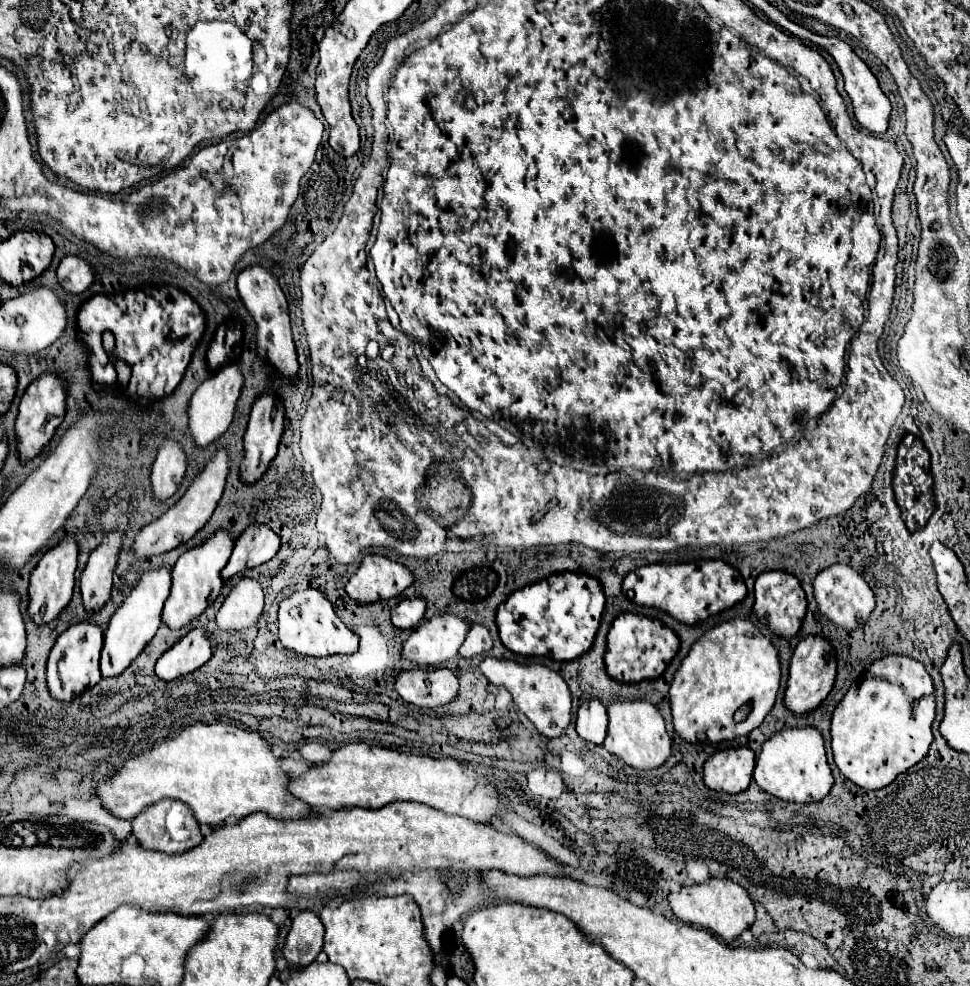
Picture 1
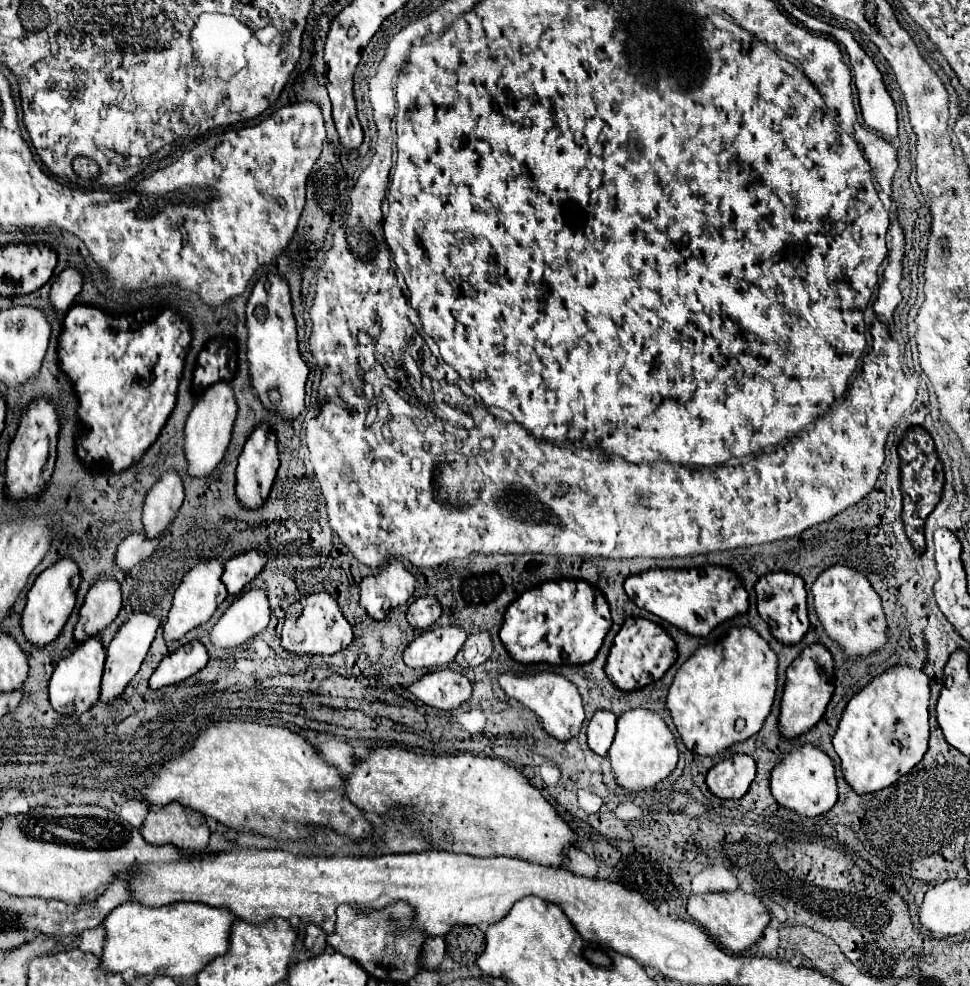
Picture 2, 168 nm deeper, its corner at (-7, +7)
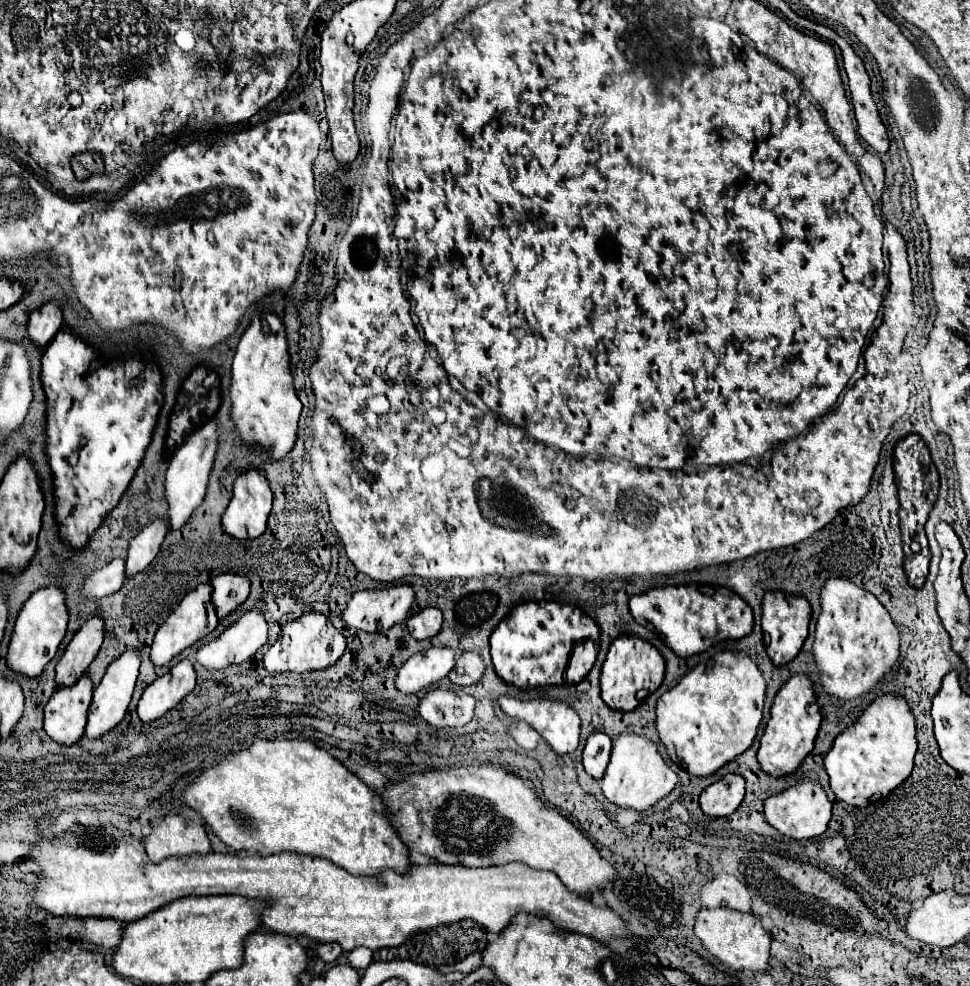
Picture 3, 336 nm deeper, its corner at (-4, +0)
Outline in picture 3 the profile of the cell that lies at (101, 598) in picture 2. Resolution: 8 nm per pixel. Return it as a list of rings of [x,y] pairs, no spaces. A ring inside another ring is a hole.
[[[93,614],[81,626],[81,630],[77,630],[63,658],[59,660],[57,678],[55,678],[57,684],[71,686],[73,682],[77,682],[77,678],[89,668],[89,664],[97,656],[97,650],[101,648],[103,642],[103,634],[105,634],[105,622],[99,614]]]

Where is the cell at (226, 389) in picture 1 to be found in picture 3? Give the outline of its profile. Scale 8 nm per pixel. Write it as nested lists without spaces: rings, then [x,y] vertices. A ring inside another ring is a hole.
[[[209,420],[201,428],[191,432],[185,438],[185,442],[179,448],[175,448],[171,454],[165,494],[167,494],[167,502],[169,502],[169,524],[173,530],[181,528],[187,522],[187,518],[191,516],[191,512],[203,502],[209,472],[213,468],[213,460],[215,460],[215,452],[217,452],[217,440],[219,440],[217,424],[215,424],[215,420]]]

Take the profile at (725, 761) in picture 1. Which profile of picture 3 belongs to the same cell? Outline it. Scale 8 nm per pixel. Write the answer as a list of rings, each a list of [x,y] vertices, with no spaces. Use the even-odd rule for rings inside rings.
[[[727,774],[701,792],[699,804],[707,816],[727,816],[737,810],[745,796],[745,778],[741,774]]]

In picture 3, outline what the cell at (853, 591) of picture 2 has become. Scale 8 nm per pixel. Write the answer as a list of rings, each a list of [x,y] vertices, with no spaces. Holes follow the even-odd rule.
[[[829,578],[819,594],[821,614],[817,618],[813,654],[827,694],[851,700],[881,680],[899,658],[899,630],[883,604],[867,590],[845,578]]]

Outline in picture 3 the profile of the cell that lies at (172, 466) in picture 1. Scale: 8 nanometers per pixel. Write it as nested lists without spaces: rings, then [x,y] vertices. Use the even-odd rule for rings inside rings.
[[[153,518],[147,526],[143,526],[143,530],[131,540],[131,548],[127,554],[127,576],[133,576],[141,570],[145,570],[151,560],[157,556],[161,542],[165,540],[169,532],[169,520],[167,518]]]

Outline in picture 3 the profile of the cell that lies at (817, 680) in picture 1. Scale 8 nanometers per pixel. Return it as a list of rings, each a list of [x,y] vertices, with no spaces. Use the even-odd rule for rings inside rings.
[[[797,672],[783,684],[771,706],[771,720],[767,722],[765,734],[761,738],[761,748],[757,752],[761,768],[771,776],[791,774],[813,750],[813,740],[817,736],[819,724],[821,724],[821,712],[815,696],[815,686],[807,674]]]

